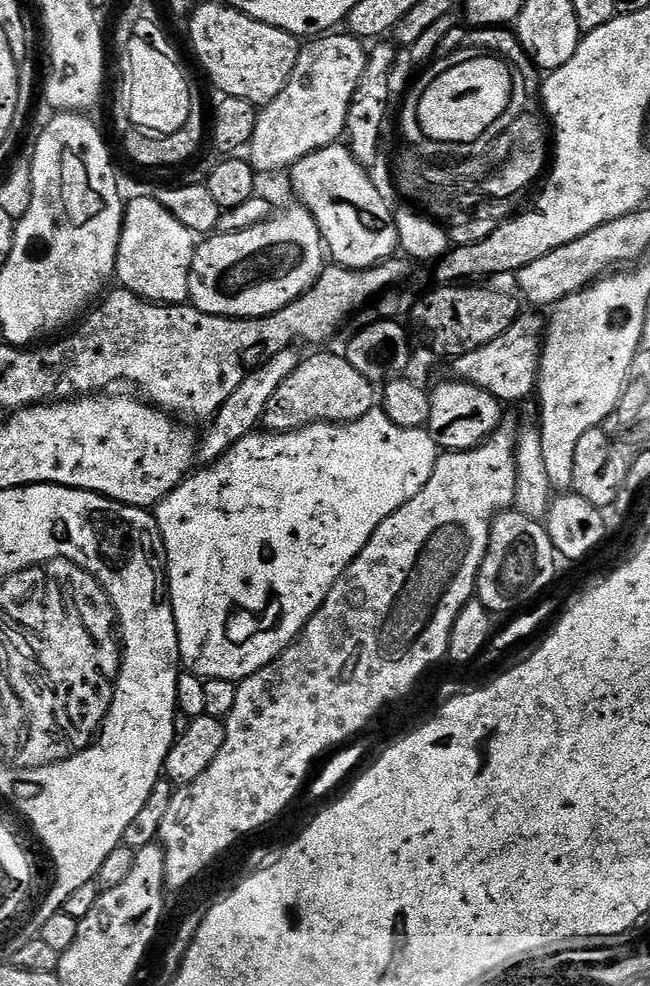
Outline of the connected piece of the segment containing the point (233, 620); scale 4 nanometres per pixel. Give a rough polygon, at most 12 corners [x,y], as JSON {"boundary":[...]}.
{"boundary":[[383,410],[257,430],[155,505],[180,662],[286,651],[430,478]]}

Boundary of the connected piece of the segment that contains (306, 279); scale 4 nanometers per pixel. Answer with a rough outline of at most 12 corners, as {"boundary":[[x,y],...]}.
{"boundary":[[303,206],[209,235],[188,300],[256,320],[326,267]]}

